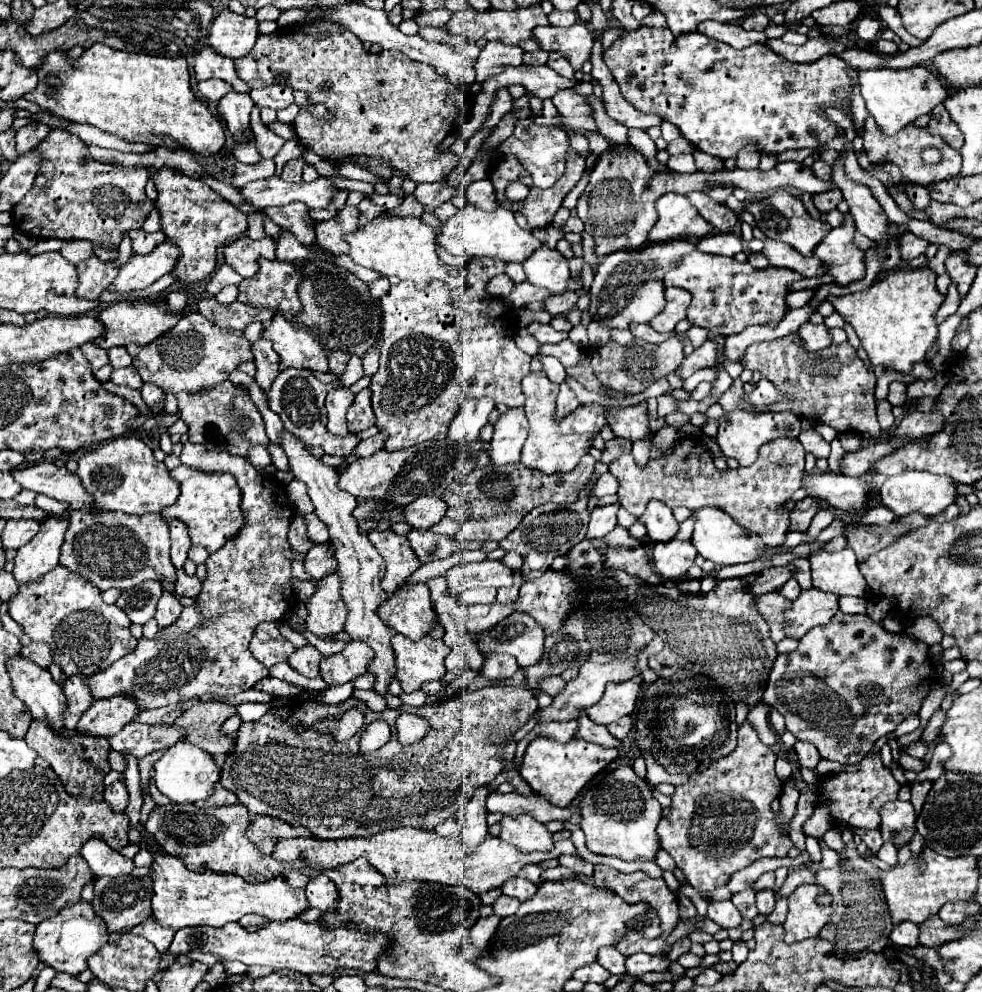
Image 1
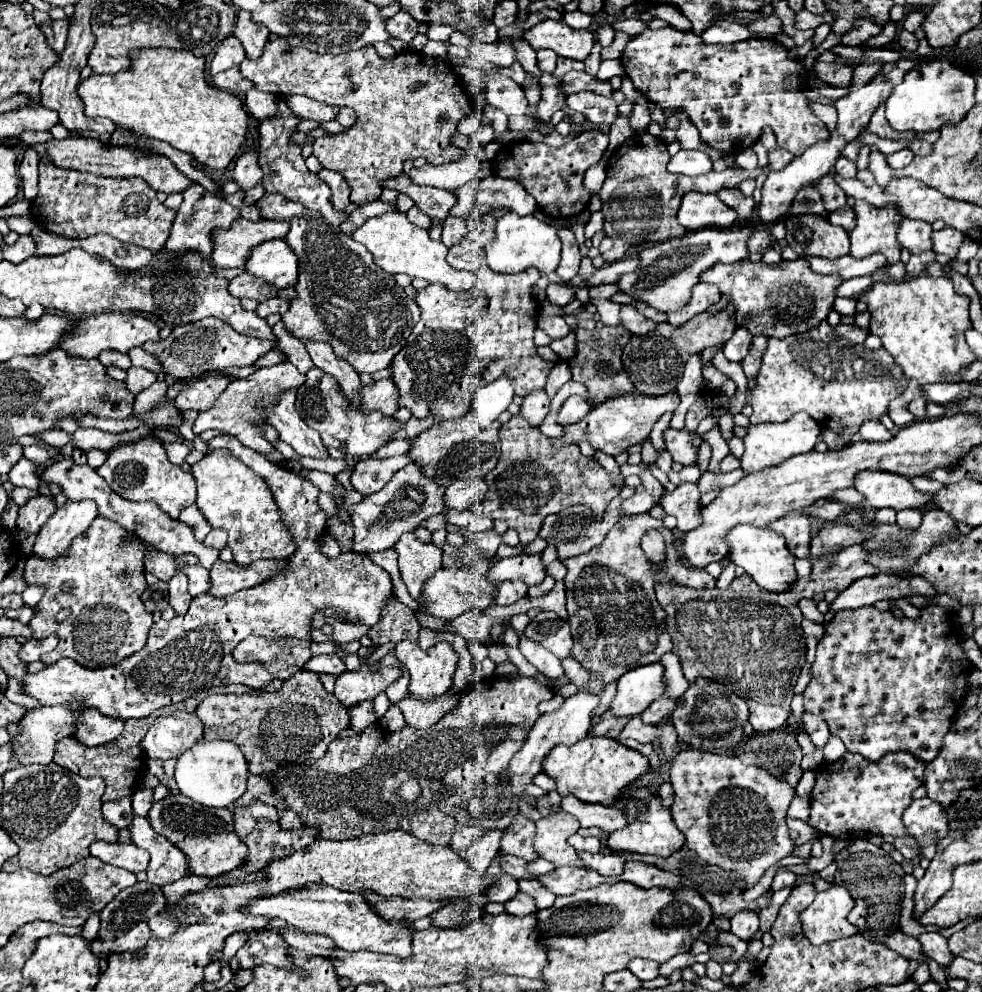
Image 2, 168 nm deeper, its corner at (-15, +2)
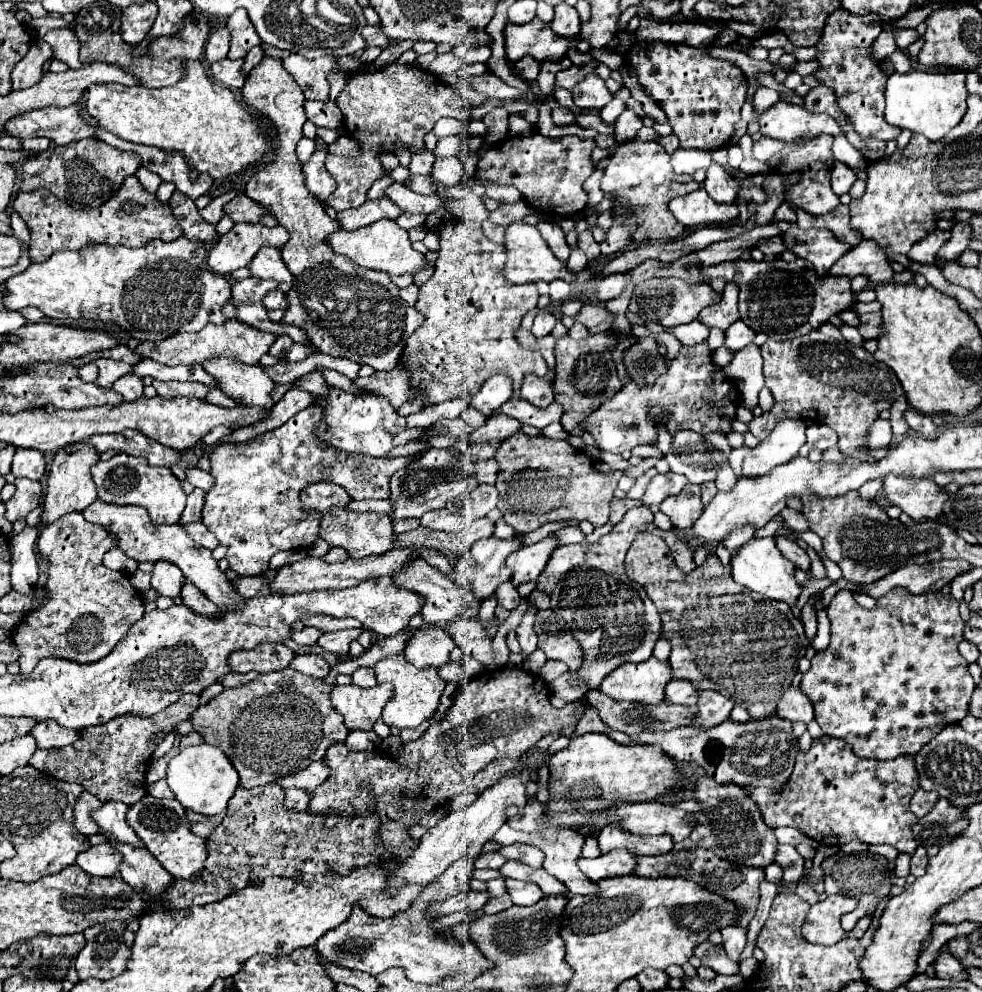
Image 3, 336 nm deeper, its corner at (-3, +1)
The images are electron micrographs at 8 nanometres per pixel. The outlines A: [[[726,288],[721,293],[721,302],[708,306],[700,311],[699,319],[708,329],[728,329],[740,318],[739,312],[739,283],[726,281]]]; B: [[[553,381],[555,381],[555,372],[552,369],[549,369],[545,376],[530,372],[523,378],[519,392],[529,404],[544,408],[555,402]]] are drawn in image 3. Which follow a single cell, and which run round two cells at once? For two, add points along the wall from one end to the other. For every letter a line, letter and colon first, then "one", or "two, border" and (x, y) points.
A: one
B: one

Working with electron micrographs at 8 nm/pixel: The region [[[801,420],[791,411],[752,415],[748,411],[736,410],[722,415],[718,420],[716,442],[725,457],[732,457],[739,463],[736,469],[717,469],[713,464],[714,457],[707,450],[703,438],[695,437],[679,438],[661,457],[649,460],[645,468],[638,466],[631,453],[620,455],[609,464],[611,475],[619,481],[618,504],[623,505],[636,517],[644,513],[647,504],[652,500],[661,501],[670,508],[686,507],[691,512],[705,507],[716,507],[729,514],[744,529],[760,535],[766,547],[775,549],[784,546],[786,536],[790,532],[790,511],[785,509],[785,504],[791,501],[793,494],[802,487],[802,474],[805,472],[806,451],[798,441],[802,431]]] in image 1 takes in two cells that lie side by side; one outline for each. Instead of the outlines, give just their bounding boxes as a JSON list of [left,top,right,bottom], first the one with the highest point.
[[716,410,802,467],[609,437,805,547]]

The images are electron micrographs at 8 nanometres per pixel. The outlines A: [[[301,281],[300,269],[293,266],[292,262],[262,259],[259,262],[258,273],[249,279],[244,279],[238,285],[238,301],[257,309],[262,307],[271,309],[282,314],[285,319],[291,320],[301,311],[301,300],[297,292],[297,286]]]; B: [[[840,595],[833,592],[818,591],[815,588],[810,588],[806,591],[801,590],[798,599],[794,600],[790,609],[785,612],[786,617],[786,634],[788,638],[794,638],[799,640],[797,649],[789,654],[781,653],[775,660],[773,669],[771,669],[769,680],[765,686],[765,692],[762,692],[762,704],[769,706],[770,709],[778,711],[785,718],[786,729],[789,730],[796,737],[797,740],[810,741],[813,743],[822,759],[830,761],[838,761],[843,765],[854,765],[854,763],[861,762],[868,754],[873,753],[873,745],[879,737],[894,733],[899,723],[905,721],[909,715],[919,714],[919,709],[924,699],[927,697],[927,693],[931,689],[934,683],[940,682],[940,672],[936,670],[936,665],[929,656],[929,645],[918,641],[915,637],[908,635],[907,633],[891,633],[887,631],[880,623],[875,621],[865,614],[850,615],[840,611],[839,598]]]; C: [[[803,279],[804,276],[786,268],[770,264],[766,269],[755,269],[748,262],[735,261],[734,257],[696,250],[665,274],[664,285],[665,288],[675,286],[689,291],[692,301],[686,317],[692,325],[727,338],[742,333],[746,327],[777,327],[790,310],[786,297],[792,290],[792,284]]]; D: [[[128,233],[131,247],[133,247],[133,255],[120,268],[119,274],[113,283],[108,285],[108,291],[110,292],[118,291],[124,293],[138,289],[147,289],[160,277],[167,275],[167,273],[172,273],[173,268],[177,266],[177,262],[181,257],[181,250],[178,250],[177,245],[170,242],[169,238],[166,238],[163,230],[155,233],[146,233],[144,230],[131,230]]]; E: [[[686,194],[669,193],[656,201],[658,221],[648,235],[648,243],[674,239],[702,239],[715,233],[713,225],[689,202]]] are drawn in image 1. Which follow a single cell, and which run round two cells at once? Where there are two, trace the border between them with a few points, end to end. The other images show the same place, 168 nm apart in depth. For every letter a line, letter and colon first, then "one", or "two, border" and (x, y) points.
A: one
B: two, border (839, 609), (827, 622), (813, 626), (798, 639)
C: one
D: two, border (165, 239), (147, 254), (133, 254)
E: one

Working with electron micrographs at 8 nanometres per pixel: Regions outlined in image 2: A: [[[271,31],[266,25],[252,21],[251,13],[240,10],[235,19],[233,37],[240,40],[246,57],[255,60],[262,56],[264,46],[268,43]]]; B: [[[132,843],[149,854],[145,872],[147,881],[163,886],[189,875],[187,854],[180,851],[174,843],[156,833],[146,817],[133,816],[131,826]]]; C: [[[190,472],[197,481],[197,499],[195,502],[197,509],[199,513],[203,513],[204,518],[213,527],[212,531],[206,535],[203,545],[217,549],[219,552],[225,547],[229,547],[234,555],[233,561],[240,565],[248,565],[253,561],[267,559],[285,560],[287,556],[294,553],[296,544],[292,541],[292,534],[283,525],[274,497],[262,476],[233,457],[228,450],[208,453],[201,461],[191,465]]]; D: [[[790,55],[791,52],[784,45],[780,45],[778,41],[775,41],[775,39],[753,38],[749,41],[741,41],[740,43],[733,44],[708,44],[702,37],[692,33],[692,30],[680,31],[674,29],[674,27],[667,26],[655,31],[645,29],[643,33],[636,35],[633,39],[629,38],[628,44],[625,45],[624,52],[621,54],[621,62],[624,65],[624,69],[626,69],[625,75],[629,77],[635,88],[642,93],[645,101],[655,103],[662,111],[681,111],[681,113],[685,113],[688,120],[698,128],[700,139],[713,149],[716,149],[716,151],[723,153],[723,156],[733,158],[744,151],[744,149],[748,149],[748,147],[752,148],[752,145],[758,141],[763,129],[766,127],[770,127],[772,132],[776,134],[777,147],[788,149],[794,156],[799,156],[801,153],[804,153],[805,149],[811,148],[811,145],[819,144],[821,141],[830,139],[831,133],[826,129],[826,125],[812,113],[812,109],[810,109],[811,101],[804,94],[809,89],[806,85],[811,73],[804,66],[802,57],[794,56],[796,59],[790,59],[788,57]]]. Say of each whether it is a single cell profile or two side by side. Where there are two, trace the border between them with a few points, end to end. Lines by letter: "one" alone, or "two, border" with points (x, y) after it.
A: one
B: one
C: two, border (212, 528), (218, 527), (224, 531), (227, 546)
D: one

